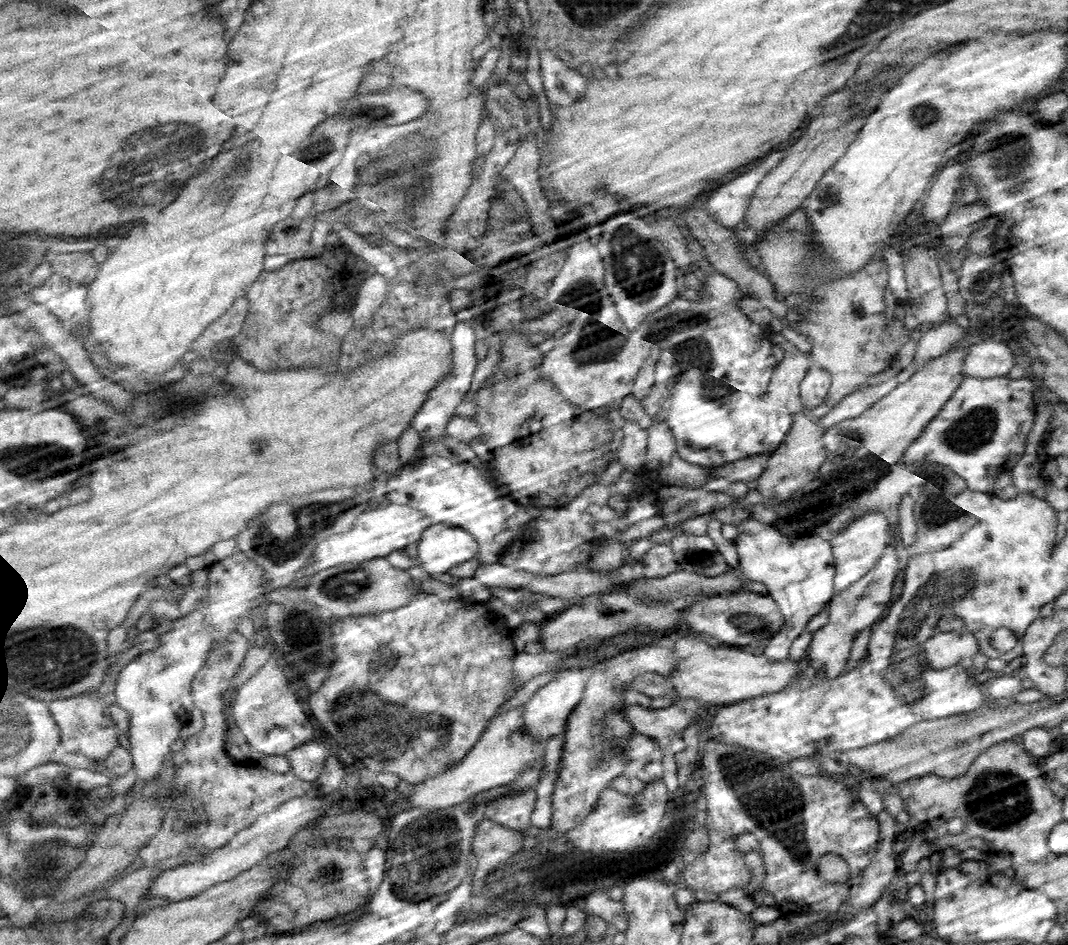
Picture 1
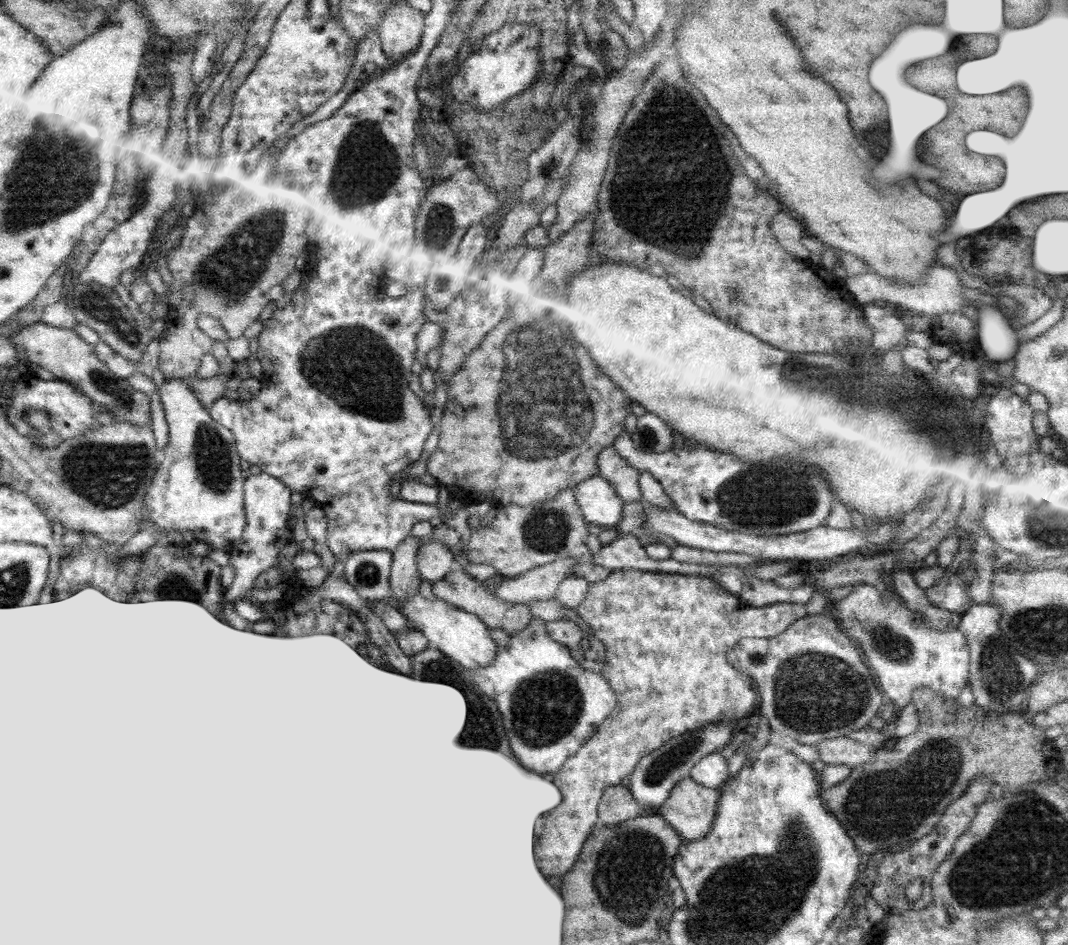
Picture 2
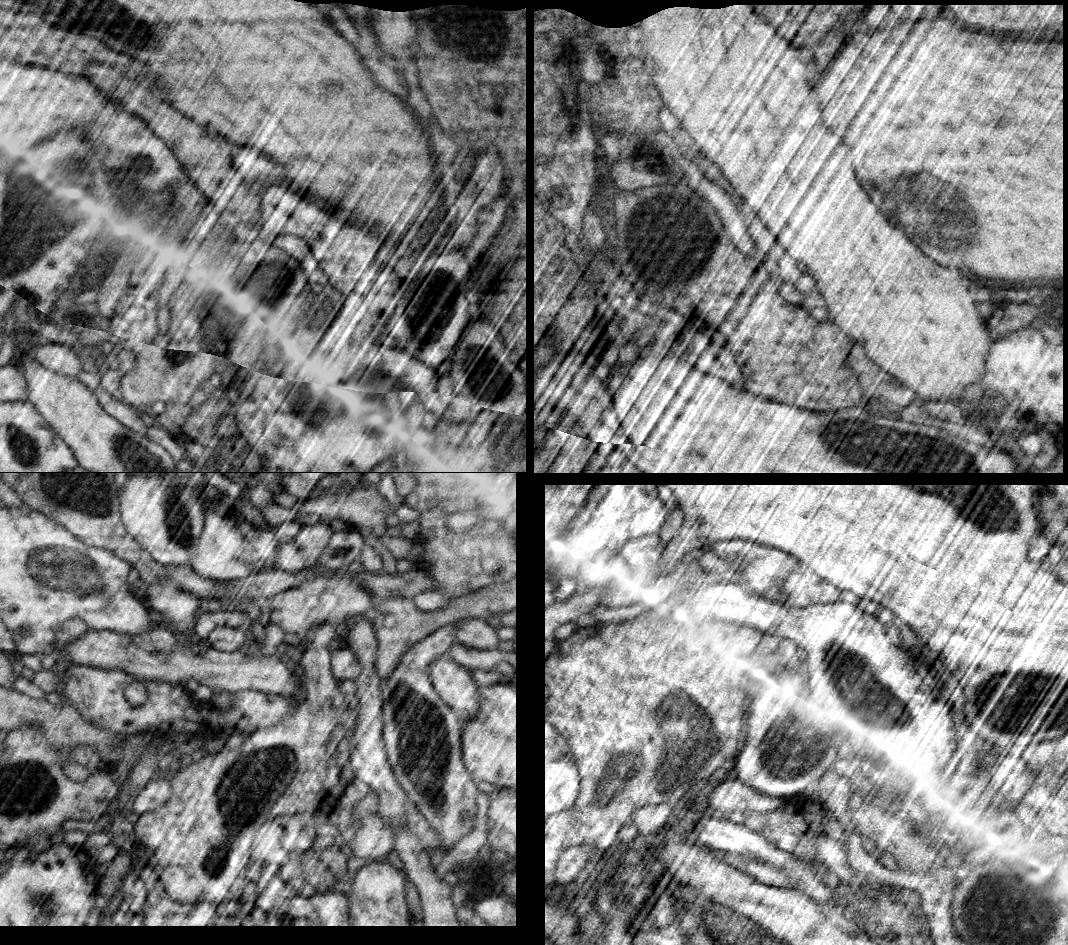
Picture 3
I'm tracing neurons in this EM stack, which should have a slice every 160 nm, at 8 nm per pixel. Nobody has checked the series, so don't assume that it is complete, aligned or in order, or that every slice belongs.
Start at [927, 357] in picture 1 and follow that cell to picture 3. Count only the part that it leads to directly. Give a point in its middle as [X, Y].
[60, 359]

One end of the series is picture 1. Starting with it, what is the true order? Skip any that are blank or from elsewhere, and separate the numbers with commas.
1, 3, 2

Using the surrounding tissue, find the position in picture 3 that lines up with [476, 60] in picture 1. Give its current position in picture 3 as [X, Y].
[591, 123]

